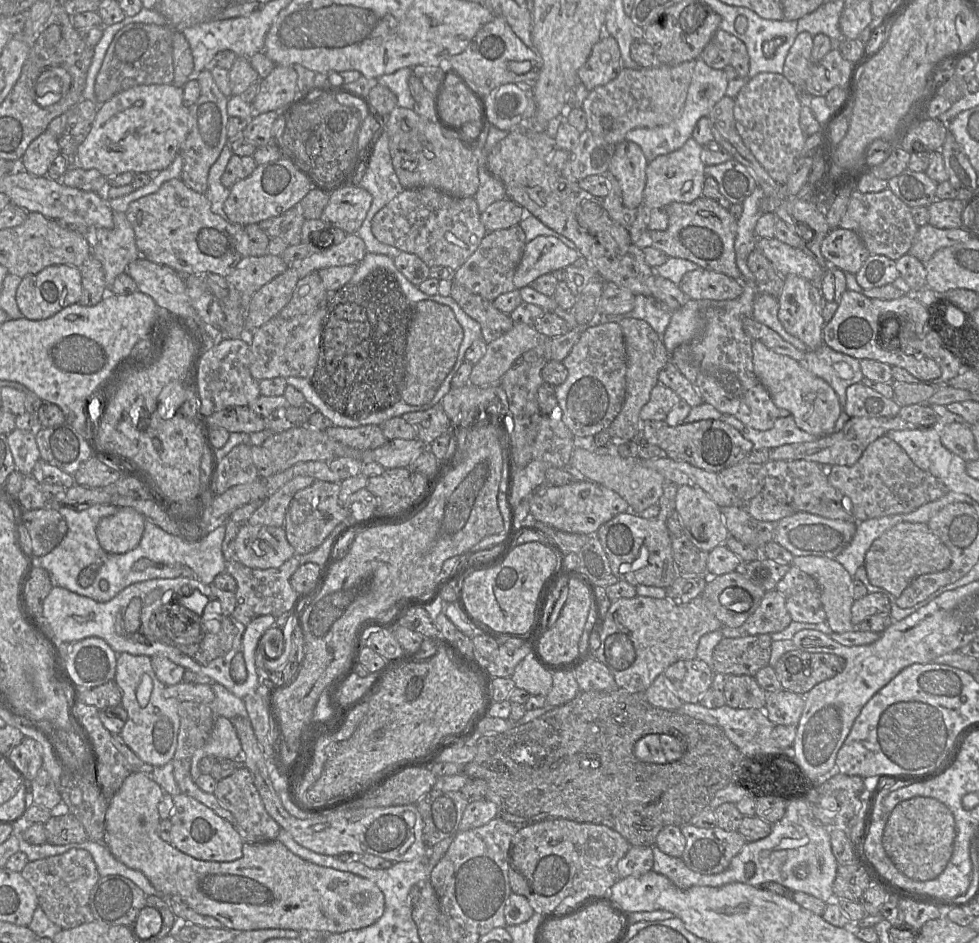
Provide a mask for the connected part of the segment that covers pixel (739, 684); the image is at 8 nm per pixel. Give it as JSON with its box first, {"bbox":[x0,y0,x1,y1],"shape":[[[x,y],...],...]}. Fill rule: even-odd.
{"bbox":[724,675,766,710],"shape":[[[727,675],[724,695],[726,705],[733,708],[763,710],[766,703],[766,692],[753,676]]]}

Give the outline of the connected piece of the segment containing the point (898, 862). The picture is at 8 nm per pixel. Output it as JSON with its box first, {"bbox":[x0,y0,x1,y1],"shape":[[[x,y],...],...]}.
{"bbox":[882,797,955,881],"shape":[[[914,797],[898,804],[885,825],[882,844],[895,867],[916,881],[937,878],[947,866],[955,841],[955,821],[950,809],[930,797]]]}

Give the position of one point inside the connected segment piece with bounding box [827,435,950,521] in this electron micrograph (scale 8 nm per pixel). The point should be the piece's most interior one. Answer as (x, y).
(884, 481)

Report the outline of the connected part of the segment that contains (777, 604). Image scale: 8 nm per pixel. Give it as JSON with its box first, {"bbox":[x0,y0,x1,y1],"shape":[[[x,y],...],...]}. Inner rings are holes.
{"bbox":[741,590,792,635],"shape":[[[770,590],[741,627],[749,635],[772,634],[784,630],[792,621],[784,595]]]}

